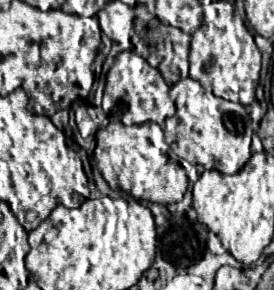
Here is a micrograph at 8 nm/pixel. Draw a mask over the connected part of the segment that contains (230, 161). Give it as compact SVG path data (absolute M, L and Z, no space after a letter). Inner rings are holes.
M188 77L177 83L170 88L169 93L175 102L176 114L166 119L164 126L160 126L160 128L164 132L164 142L170 146L170 151L179 157L172 158L172 160L178 160L180 166L184 168L184 172L188 176L188 186L190 174L182 162L188 162L194 166L194 170L196 170L194 182L200 177L196 165L204 166L206 170L218 170L222 174L236 174L252 156L252 152L250 152L252 126L250 126L248 112L244 110L242 104L234 104L230 100L218 98L218 96L206 92L192 78ZM177 129L180 129L183 143L177 139Z

